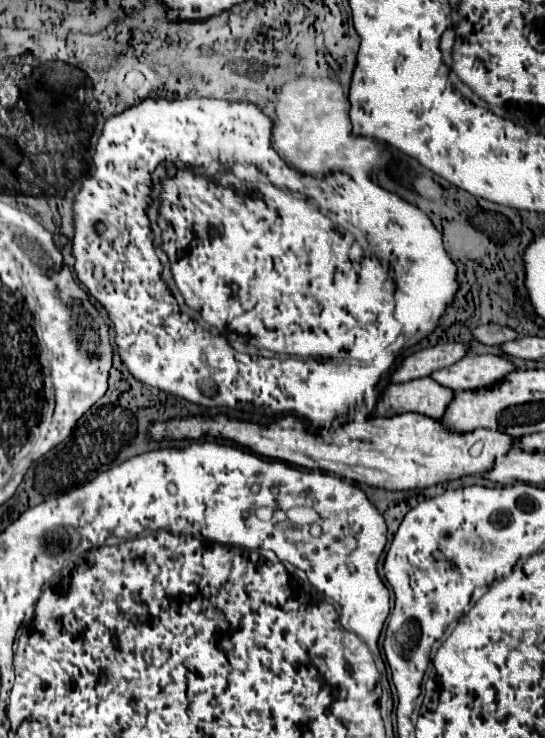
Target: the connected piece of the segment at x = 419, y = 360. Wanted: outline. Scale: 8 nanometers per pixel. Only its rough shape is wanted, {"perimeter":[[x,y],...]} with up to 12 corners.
{"perimeter":[[464,342],[438,344],[408,356],[392,382],[424,378],[468,354]]}

